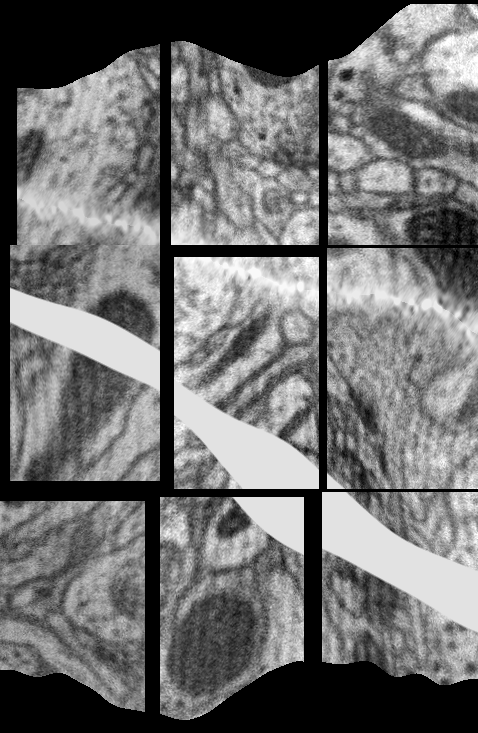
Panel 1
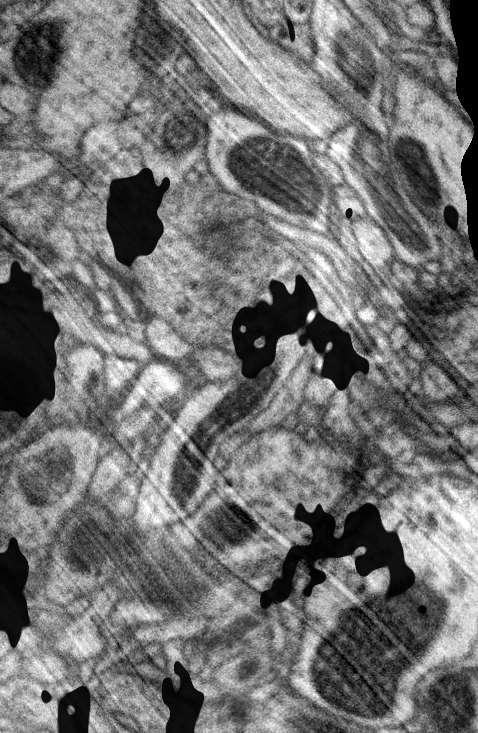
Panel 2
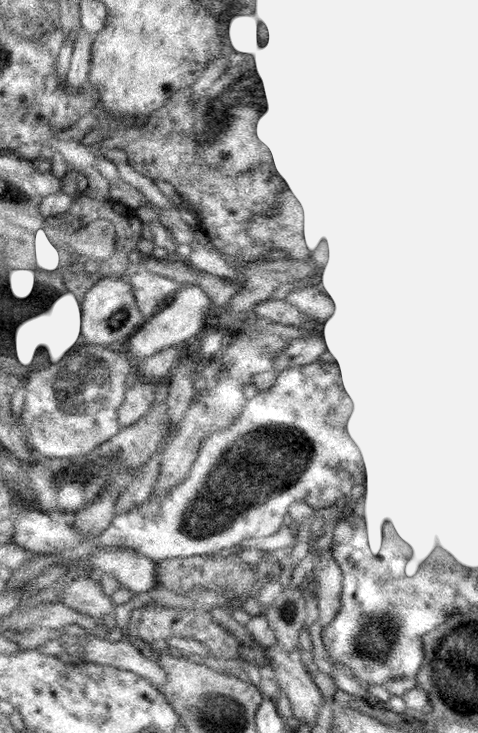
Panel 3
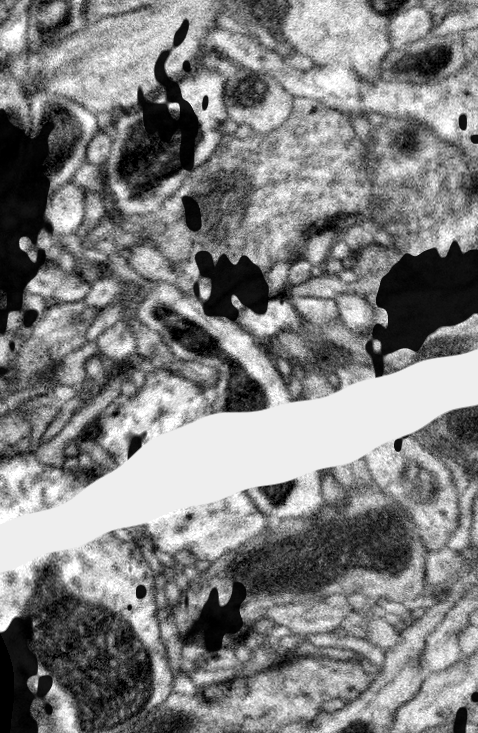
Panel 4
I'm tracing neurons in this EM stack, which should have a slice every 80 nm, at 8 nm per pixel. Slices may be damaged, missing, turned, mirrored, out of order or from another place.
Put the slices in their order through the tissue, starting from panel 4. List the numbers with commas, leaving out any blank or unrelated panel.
4, 2, 1, 3

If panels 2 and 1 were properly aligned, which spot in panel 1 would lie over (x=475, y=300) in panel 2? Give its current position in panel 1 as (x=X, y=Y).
(x=311, y=91)

